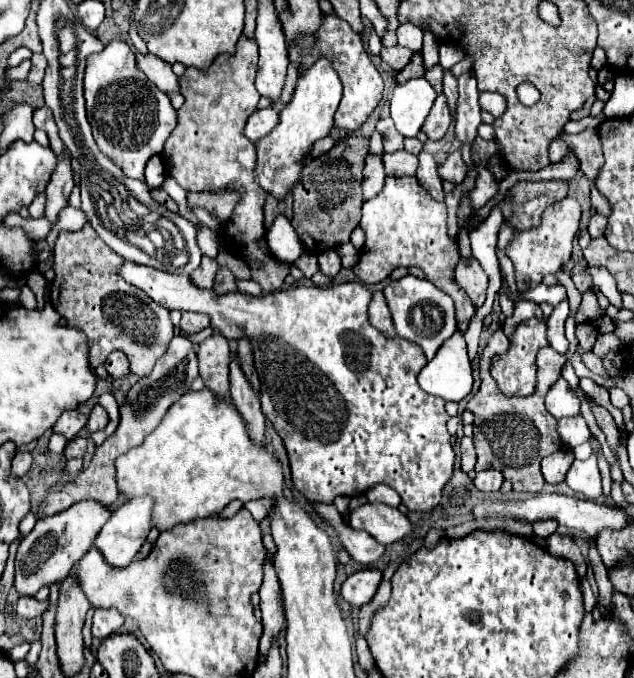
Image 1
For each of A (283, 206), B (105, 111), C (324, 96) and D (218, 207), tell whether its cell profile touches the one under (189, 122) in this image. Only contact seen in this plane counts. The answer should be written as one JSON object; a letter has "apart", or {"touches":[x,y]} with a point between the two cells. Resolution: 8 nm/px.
{"A":{"touches":[263,212]},"B":{"touches":[171,131]},"C":{"touches":[255,171]},"D":{"touches":[221,191]}}

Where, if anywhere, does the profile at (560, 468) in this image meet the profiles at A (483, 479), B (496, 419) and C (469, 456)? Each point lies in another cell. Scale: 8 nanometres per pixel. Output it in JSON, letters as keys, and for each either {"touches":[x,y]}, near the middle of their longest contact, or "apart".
{"A":"apart","B":{"touches":[544,458]},"C":"apart"}

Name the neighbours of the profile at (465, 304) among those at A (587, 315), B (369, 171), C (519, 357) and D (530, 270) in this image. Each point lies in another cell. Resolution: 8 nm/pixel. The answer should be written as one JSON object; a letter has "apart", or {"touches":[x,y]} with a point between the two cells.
{"A":"apart","B":{"touches":[378,192]},"C":"apart","D":"apart"}

